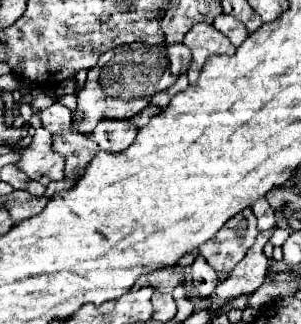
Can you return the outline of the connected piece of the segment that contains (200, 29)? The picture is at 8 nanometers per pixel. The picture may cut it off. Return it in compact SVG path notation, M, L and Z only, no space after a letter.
M195 24L187 34L183 44L191 50L193 60L189 66L189 84L197 84L199 72L205 66L205 62L215 54L235 54L235 46L229 42L227 36L217 32L211 24Z

